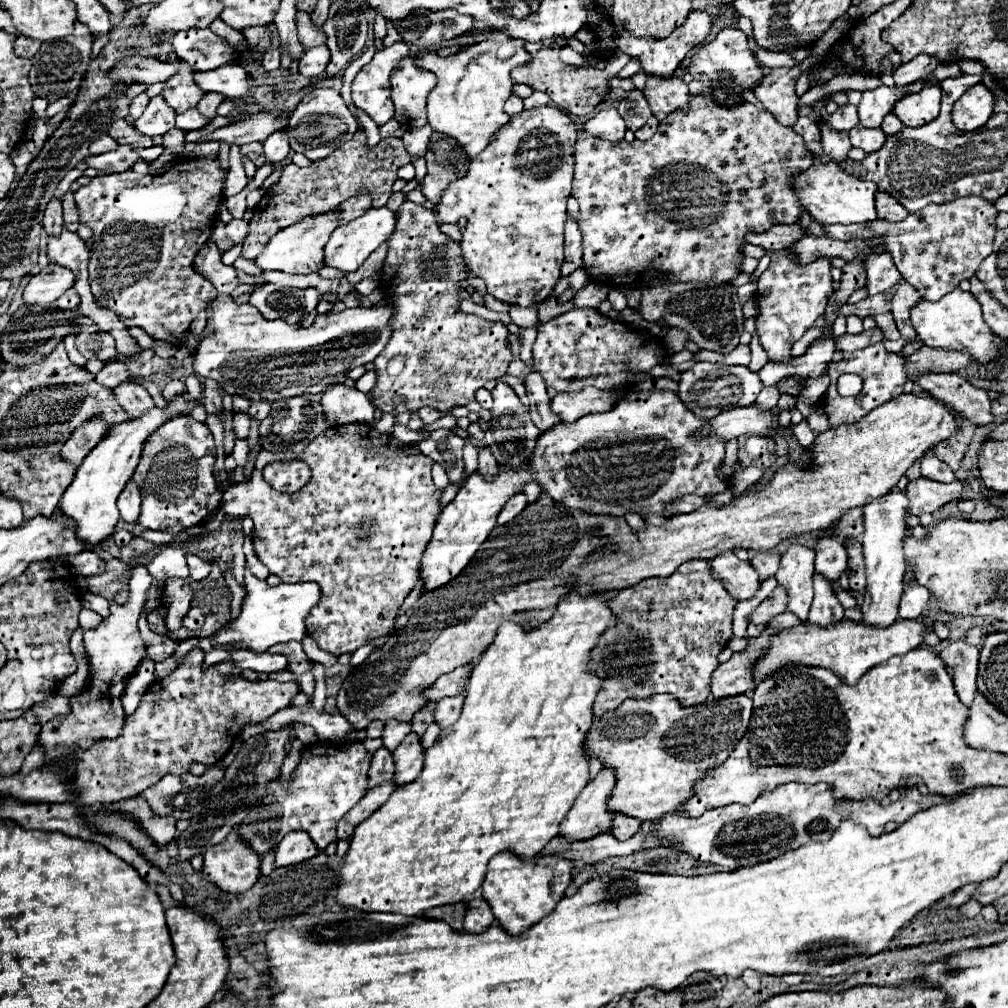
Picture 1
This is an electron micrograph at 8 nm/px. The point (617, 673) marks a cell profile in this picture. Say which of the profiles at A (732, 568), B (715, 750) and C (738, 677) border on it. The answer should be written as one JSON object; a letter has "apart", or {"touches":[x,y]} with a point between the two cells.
{"A":{"touches":[721,582]},"B":{"touches":[651,695]},"C":{"touches":[711,679]}}

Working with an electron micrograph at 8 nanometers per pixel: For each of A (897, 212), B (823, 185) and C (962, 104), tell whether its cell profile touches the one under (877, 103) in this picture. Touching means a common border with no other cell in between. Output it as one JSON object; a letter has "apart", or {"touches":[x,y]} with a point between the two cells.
{"A":"apart","B":"apart","C":"apart"}

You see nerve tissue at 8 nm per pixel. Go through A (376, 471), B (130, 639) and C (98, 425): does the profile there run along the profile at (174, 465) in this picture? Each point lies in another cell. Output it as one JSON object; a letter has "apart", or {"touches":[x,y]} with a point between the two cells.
{"A":{"touches":[221,500]},"B":"apart","C":"apart"}

